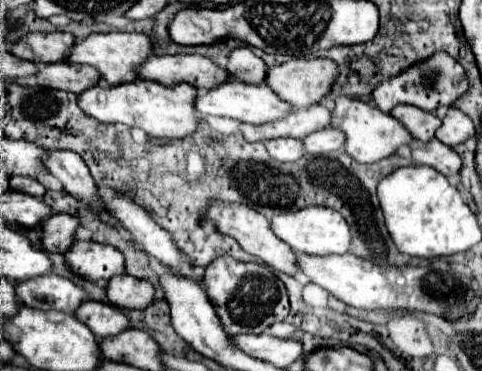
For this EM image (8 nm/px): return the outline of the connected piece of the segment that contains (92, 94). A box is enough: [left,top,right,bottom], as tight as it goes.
[78,80,200,138]

